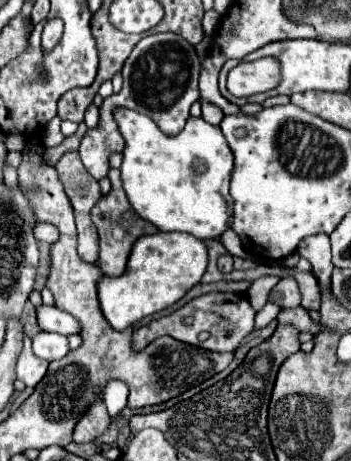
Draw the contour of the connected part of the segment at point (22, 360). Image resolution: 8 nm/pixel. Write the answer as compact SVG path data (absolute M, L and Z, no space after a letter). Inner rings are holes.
M25 336L25 340L23 340L23 352L21 352L19 360L17 360L17 378L25 386L35 388L39 384L39 380L45 376L47 366L49 366L47 360L41 360L41 358L37 358L33 354L33 350L31 350L31 338Z

